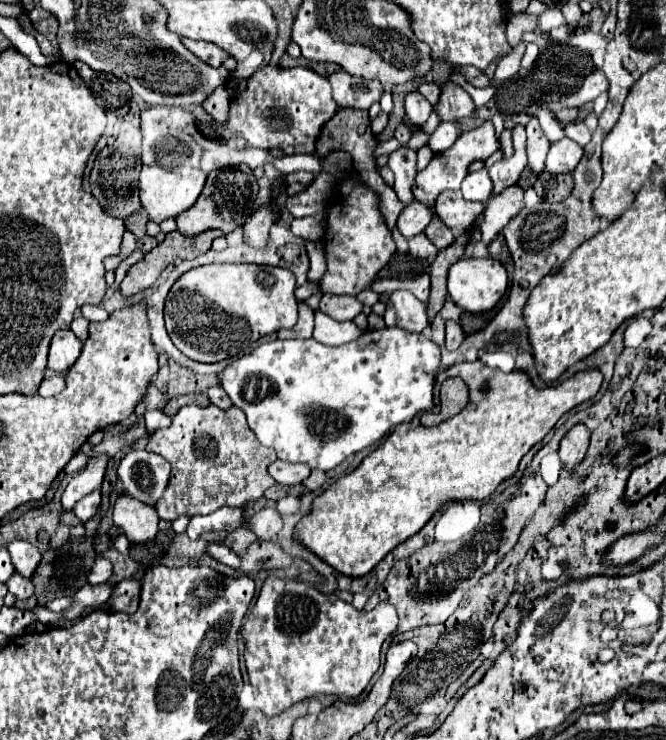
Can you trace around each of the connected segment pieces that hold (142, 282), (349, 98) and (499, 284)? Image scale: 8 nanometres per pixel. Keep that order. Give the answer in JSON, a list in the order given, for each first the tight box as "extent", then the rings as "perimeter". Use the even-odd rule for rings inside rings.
[{"extent":[120,229,223,297],"perimeter":[[[210,229],[194,237],[186,237],[178,231],[166,233],[162,243],[158,243],[152,251],[148,251],[138,263],[128,269],[120,285],[120,293],[124,297],[130,297],[142,289],[148,289],[174,259],[194,259],[206,253],[212,241],[220,236],[223,236],[223,233],[218,229]]]},{"extent":[328,71,384,109],"perimeter":[[[346,71],[332,73],[328,81],[332,85],[332,95],[338,107],[368,109],[374,101],[380,101],[380,95],[384,91],[380,81],[354,77],[354,75],[348,75]]]},{"extent":[448,257,508,313],"perimeter":[[[464,257],[456,261],[448,273],[448,295],[452,301],[470,313],[484,313],[490,311],[506,293],[508,287],[508,273],[504,265],[492,257],[476,259],[476,257]]]}]

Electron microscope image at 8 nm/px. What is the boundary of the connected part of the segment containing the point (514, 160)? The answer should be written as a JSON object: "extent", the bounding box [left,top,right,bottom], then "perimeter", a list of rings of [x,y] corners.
{"extent":[488,125,526,195],"perimeter":[[[516,125],[512,129],[512,139],[514,139],[514,155],[510,159],[496,161],[488,169],[490,179],[494,183],[494,189],[492,189],[494,193],[492,195],[500,195],[500,191],[510,187],[512,183],[518,183],[520,173],[526,169],[526,135],[524,135],[524,125]]]}

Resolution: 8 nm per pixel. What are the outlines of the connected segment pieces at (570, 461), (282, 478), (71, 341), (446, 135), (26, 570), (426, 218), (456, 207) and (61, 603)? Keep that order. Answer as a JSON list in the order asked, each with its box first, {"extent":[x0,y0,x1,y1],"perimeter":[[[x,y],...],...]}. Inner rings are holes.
[{"extent":[560,423,590,469],"perimeter":[[[578,423],[562,437],[562,441],[560,441],[560,459],[564,461],[564,465],[568,469],[572,469],[574,465],[580,463],[580,459],[584,457],[588,445],[590,445],[590,431],[588,431],[586,425]]]},{"extent":[268,461,310,485],"perimeter":[[[274,461],[268,467],[268,473],[272,479],[280,485],[296,485],[302,483],[310,475],[310,467],[304,463],[286,463],[286,461]]]},{"extent":[48,329,82,371],"perimeter":[[[68,329],[68,331],[56,331],[50,343],[48,353],[48,367],[54,371],[66,371],[74,365],[82,351],[82,341]]]},{"extent":[428,123,464,153],"perimeter":[[[440,123],[438,129],[430,135],[428,145],[432,147],[432,151],[440,153],[440,151],[452,147],[452,145],[460,139],[462,133],[464,133],[464,131],[462,131],[460,123]]]},{"extent":[8,539,42,577],"perimeter":[[[14,539],[12,543],[8,543],[8,551],[12,555],[12,563],[14,563],[16,571],[24,577],[32,577],[36,565],[40,563],[40,557],[42,557],[38,547],[34,547],[26,539]]]},{"extent":[396,201,432,239],"perimeter":[[[414,201],[412,205],[404,207],[404,211],[398,217],[396,227],[406,239],[412,239],[424,231],[424,227],[430,223],[430,219],[432,219],[432,211],[426,205]]]},{"extent":[436,191,484,231],"perimeter":[[[442,191],[436,199],[438,217],[454,231],[468,231],[482,211],[484,203],[466,201],[460,191]]]},{"extent":[46,597,74,613],"perimeter":[[[64,597],[64,599],[54,599],[54,601],[49,601],[46,604],[46,607],[48,607],[50,611],[62,613],[62,611],[70,609],[70,607],[72,607],[72,603],[74,603],[74,597]]]}]

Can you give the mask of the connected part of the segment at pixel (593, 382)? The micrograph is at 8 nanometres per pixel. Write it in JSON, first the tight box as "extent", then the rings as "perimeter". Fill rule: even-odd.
{"extent":[294,361,602,577],"perimeter":[[[480,361],[454,365],[454,375],[470,389],[470,401],[462,413],[436,427],[422,427],[418,419],[398,425],[376,447],[376,451],[364,457],[358,469],[350,475],[342,475],[322,495],[318,495],[306,517],[302,517],[296,525],[294,539],[338,573],[348,577],[368,575],[394,547],[418,533],[440,509],[440,505],[448,501],[480,501],[490,497],[504,479],[516,473],[520,459],[546,437],[556,421],[566,411],[594,397],[602,383],[602,375],[598,371],[580,371],[556,387],[536,389],[524,373],[502,373],[482,365]]]}

